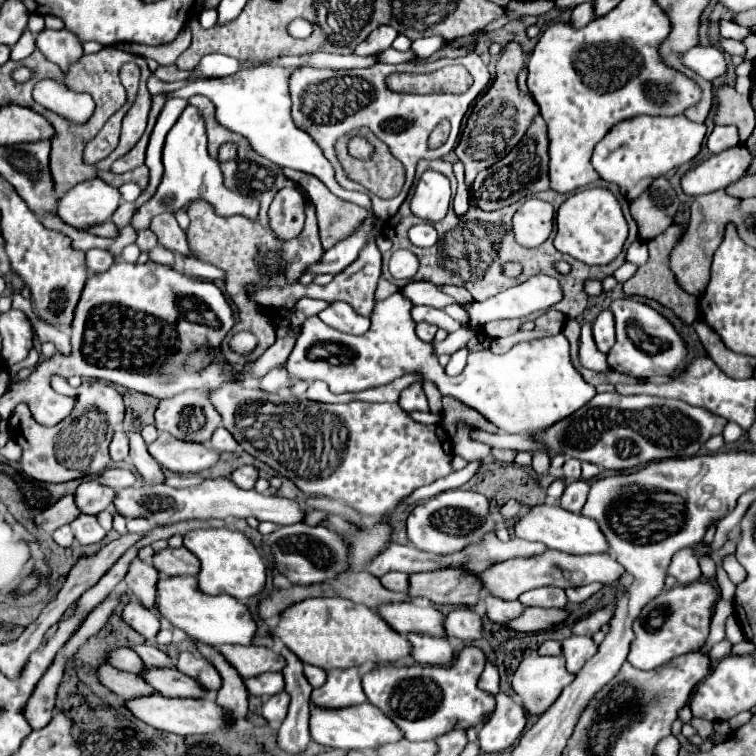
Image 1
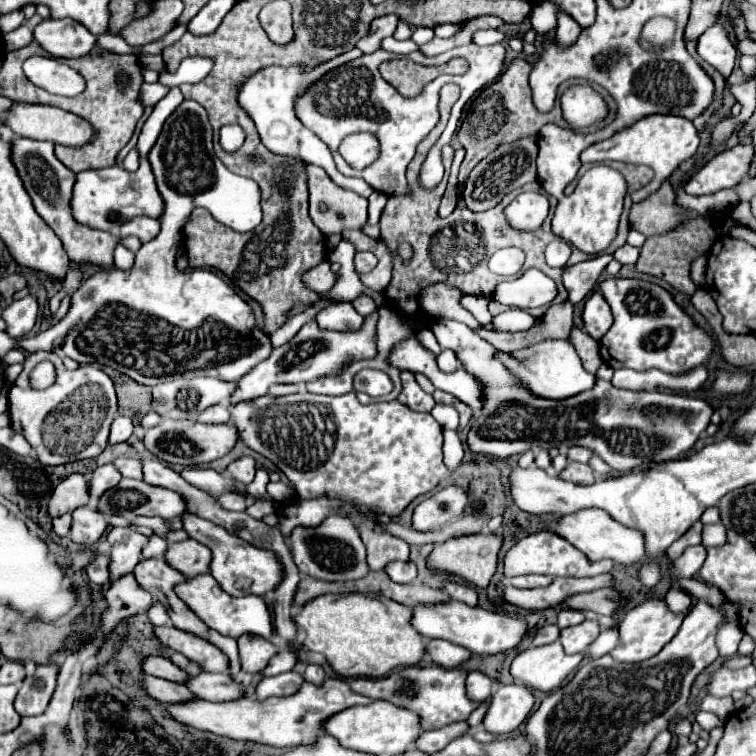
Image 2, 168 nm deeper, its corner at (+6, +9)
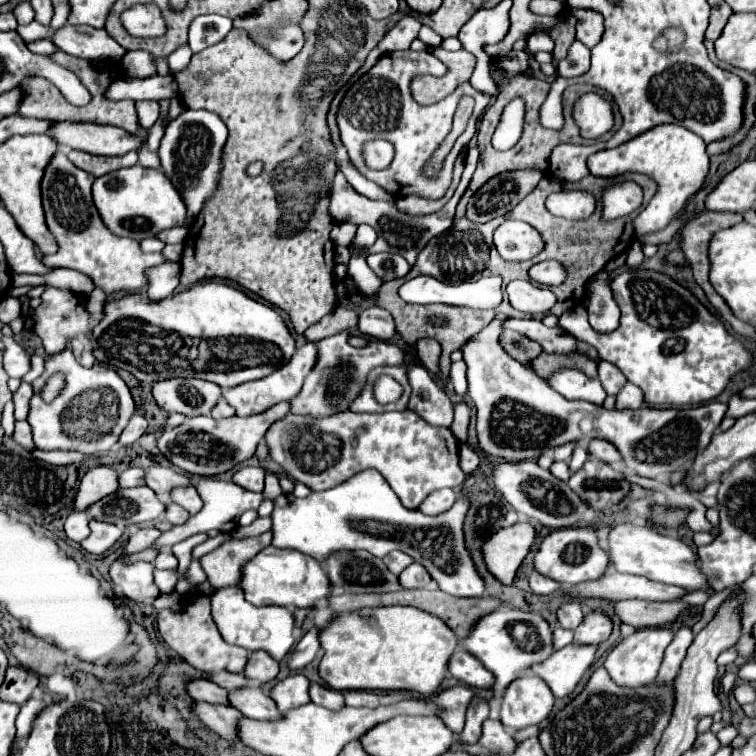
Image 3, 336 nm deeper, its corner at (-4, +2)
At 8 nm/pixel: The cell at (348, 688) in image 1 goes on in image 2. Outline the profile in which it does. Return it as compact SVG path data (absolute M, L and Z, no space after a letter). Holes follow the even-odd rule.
M332 675L324 681L322 687L304 683L302 689L290 697L270 697L266 701L242 697L238 701L228 701L228 703L212 703L204 699L198 699L198 701L194 699L188 703L170 705L168 711L176 721L184 725L192 725L202 731L210 731L214 735L288 749L288 747L300 747L300 745L314 745L320 733L324 731L322 727L324 721L330 719L330 715L336 715L354 705L368 705L372 701L374 699L370 697L360 697L352 693L348 683L342 677Z

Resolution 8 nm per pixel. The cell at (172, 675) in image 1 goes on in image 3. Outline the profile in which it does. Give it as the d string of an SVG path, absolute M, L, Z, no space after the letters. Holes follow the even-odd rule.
M246 686L228 692L228 702L232 708L254 720L274 720L280 714L274 700L266 696L258 686Z

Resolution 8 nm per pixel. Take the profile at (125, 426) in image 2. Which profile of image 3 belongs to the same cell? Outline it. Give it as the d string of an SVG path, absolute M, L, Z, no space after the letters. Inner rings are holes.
M134 414L132 420L128 422L128 426L124 428L122 436L120 436L120 444L122 444L122 446L130 446L130 444L136 442L142 434L146 434L146 430L148 430L146 418L140 416L140 414Z

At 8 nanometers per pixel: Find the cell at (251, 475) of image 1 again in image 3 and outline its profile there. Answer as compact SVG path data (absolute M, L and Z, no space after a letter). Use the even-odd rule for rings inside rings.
M246 466L246 468L240 468L236 474L234 474L234 482L240 484L242 488L250 490L250 492L262 492L264 490L264 474L266 470L264 468L254 468L254 466Z

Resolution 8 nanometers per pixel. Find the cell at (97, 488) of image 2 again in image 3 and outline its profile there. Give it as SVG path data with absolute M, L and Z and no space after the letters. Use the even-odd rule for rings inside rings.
M128 468L120 474L118 478L120 488L134 488L134 486L144 486L144 470L142 468Z

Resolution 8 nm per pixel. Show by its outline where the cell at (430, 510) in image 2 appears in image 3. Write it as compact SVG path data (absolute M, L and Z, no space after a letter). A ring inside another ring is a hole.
M444 488L444 490L428 496L428 500L424 500L424 504L420 506L420 512L428 514L428 516L438 516L438 514L448 512L454 502L456 502L456 494L450 488Z

